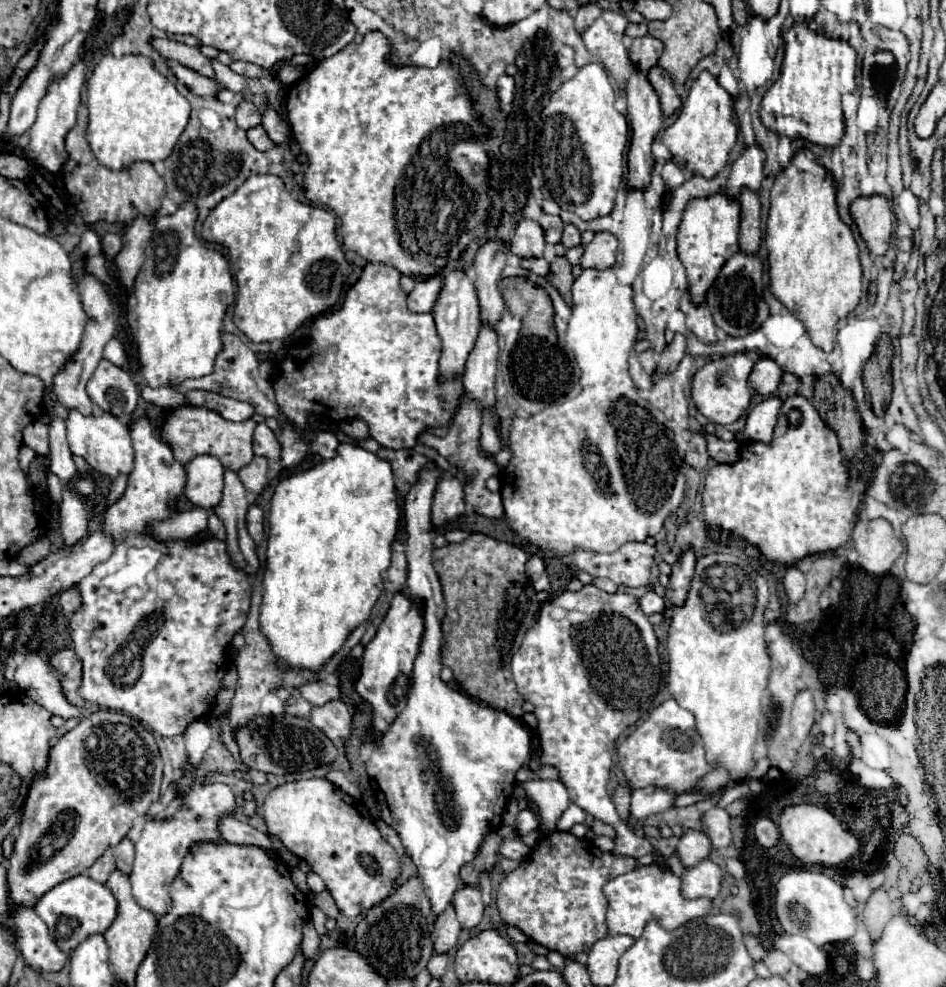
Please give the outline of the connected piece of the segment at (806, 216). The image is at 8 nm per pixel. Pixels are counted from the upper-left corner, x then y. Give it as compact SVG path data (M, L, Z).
M800 148L774 180L766 224L770 290L804 322L812 342L822 350L834 348L838 320L856 308L862 294L858 244L852 228L838 214L836 194L838 184L818 164L816 154Z

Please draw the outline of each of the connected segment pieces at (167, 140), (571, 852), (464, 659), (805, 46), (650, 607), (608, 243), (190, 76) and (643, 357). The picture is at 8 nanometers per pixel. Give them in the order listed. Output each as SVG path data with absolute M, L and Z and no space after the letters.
M106 54L98 66L94 68L88 80L88 110L90 122L86 130L86 140L98 158L100 164L120 170L132 164L134 160L158 162L170 156L170 150L176 146L182 130L188 124L190 102L176 90L176 86L154 68L154 62L148 56L140 54L124 54L120 58Z
M556 830L554 834L542 834L540 842L532 850L530 858L522 862L514 872L510 872L500 888L498 888L498 910L502 920L508 926L520 928L530 940L546 946L548 950L556 950L562 956L570 958L578 952L588 952L590 946L602 938L608 936L606 928L606 910L608 910L608 900L602 892L602 886L630 870L636 868L634 858L624 858L624 856L614 856L610 852L602 852L592 844L592 840L580 840L568 832Z
M470 534L460 544L446 544L442 548L434 548L432 552L432 564L440 578L446 602L446 614L442 620L442 664L452 668L454 680L462 686L466 694L488 706L506 710L514 718L522 718L524 698L518 694L516 684L512 680L510 662L526 630L534 626L540 610L536 590L532 588L524 570L526 562L528 554L522 548L494 540L484 534Z
M794 22L792 28L784 34L786 56L782 62L780 78L768 88L762 98L762 120L774 120L770 128L788 138L806 138L816 144L836 146L844 134L844 116L842 116L842 96L856 88L856 50L842 38L832 38L812 30L804 22Z
M648 590L642 598L640 598L640 606L642 606L642 612L646 616L654 614L654 612L664 612L664 598L658 596L656 592Z
M598 232L582 254L582 268L608 268L616 264L618 240L610 232Z
M170 62L170 68L172 68L174 76L178 78L178 82L182 82L182 84L184 84L192 94L196 94L196 96L216 98L218 92L222 90L222 86L220 86L216 80L206 78L206 76L202 76L202 74L190 70L190 68L186 68L186 66L180 66L180 64L176 64L176 62Z
M646 350L642 354L638 354L638 360L642 364L642 368L648 372L648 374L654 374L656 366L658 366L658 354L654 350Z

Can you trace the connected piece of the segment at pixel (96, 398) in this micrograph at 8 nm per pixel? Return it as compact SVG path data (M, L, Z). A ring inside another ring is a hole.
M100 360L88 382L90 400L114 416L130 416L138 402L138 390L132 378L116 364Z

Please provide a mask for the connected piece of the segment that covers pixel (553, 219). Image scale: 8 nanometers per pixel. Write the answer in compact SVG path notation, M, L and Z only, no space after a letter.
M543 214L539 222L544 229L544 236L548 244L558 244L562 238L562 230L564 230L564 222L557 215Z

